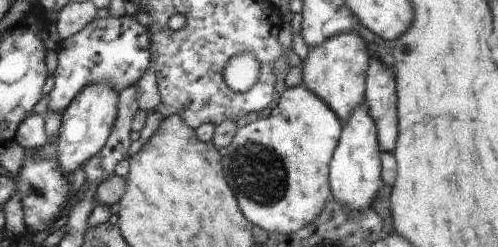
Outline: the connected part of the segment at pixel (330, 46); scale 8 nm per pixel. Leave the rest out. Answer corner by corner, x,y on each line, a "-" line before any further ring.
352,31
328,38
316,48
309,48
308,57
303,60
303,84
309,91
319,95
344,122
352,116
358,104
364,102
364,78
371,65
367,46
368,42

